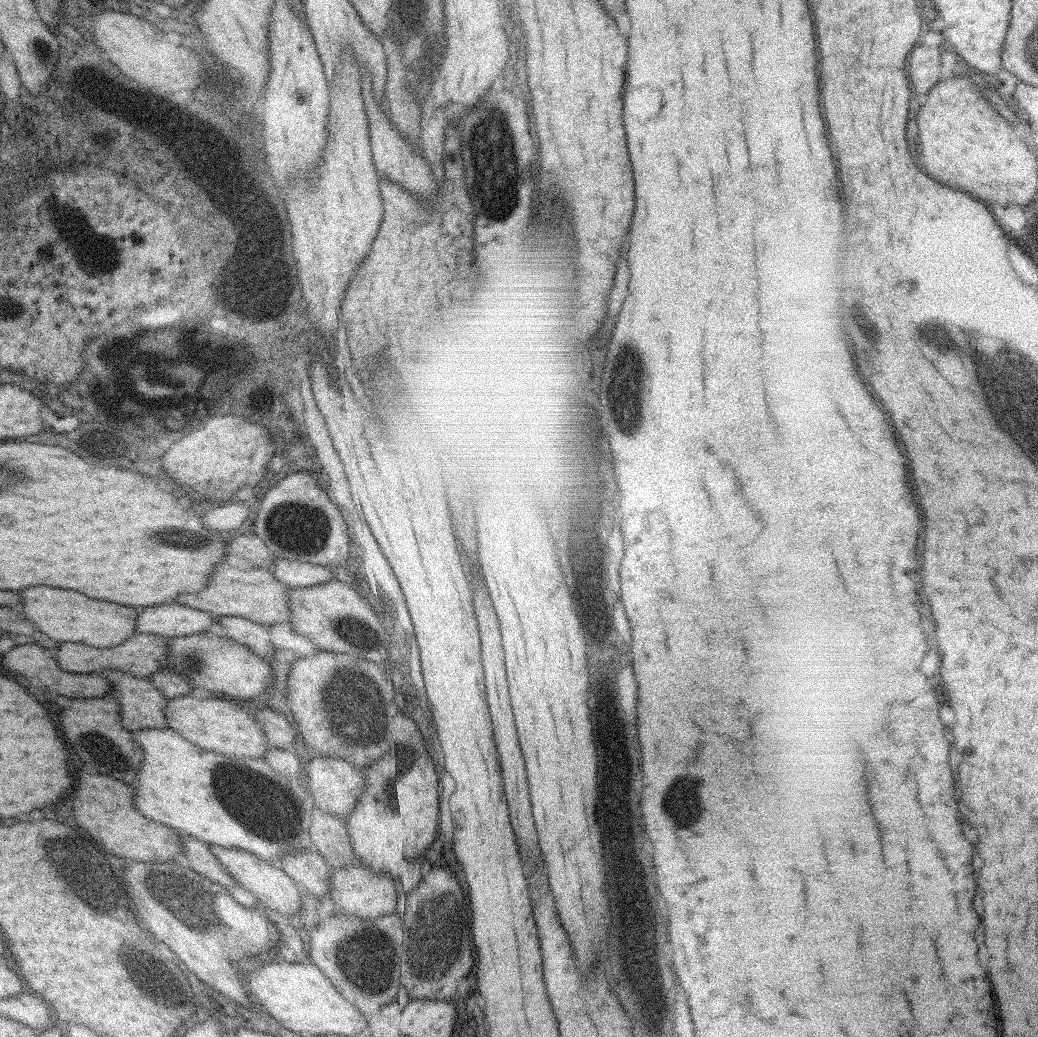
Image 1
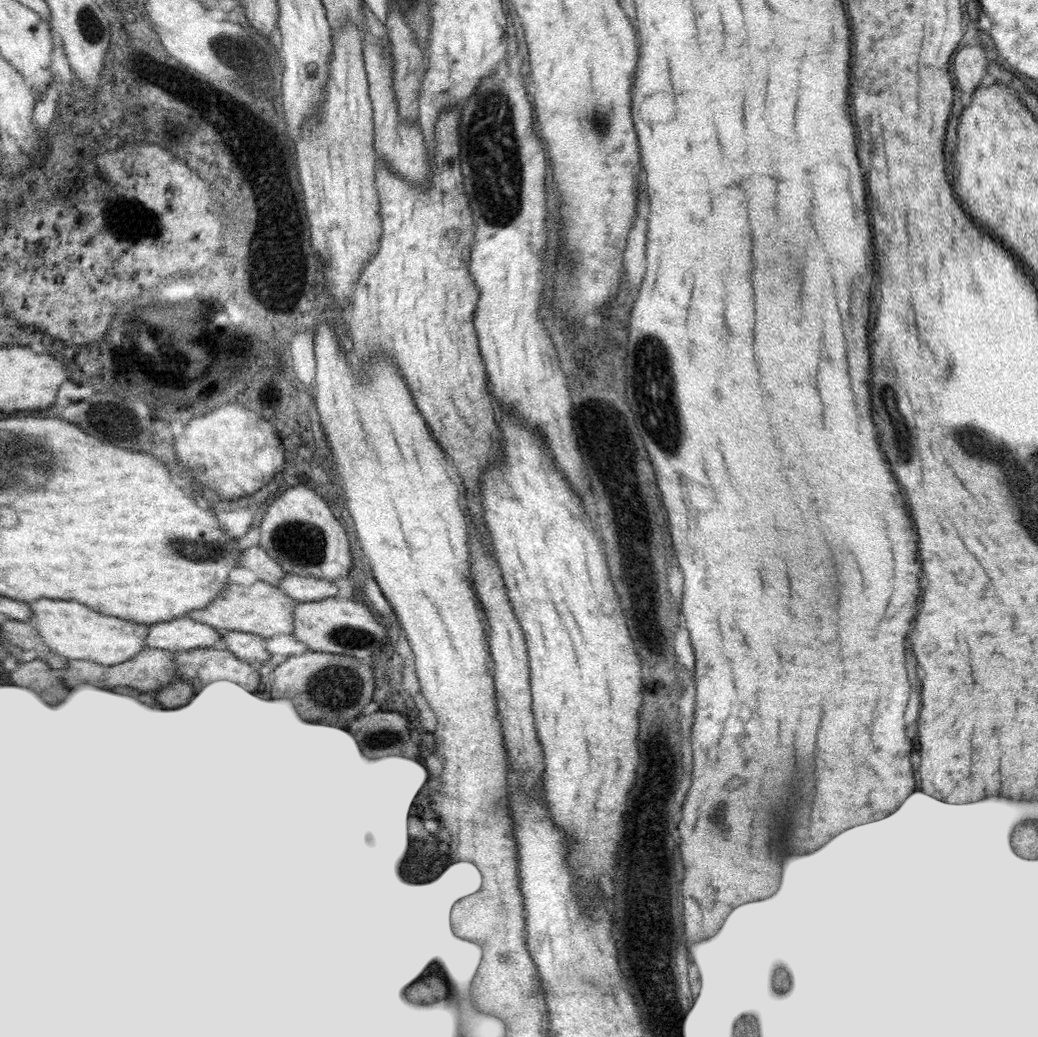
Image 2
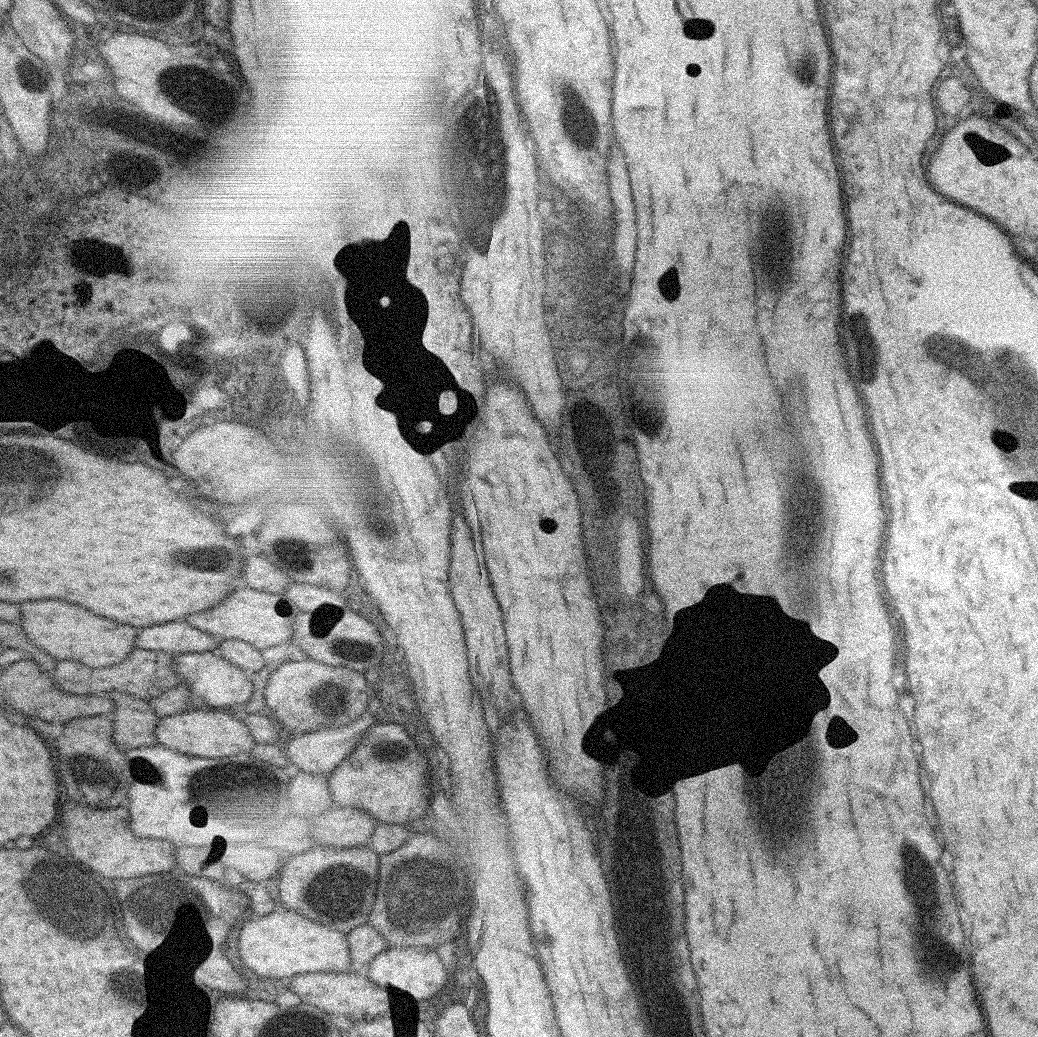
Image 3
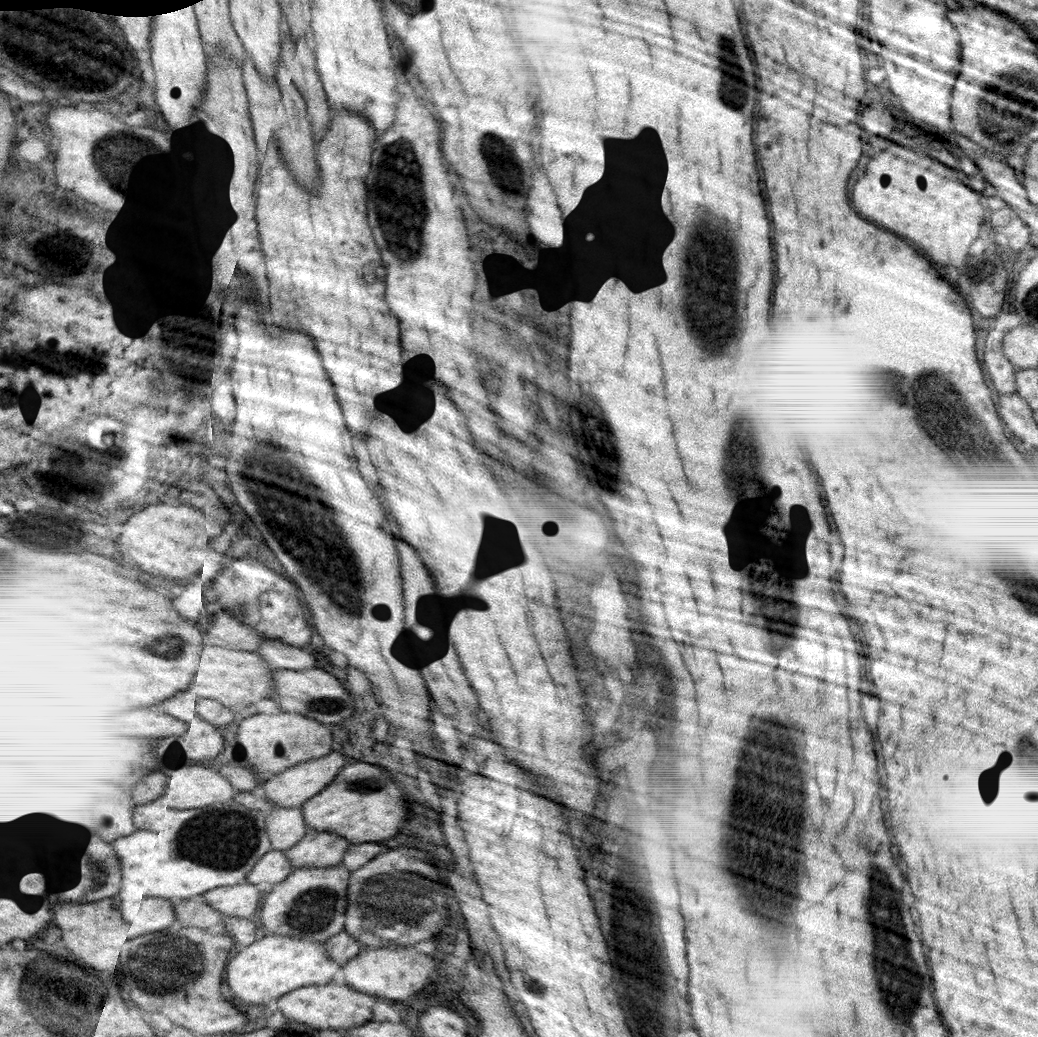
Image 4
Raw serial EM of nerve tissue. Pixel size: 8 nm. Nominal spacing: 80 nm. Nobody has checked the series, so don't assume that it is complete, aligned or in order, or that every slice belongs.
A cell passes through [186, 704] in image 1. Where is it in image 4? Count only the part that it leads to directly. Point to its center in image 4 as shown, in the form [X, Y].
[186, 788]

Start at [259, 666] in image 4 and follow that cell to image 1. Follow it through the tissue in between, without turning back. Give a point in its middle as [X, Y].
[254, 594]

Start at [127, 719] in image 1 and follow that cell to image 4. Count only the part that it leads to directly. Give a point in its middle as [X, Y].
[111, 811]

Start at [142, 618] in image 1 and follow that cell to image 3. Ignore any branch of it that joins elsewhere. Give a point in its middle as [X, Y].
[173, 637]

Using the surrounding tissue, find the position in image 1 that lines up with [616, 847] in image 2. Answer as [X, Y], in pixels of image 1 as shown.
[593, 852]

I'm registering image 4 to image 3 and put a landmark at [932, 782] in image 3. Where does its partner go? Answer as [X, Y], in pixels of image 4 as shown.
[894, 789]

